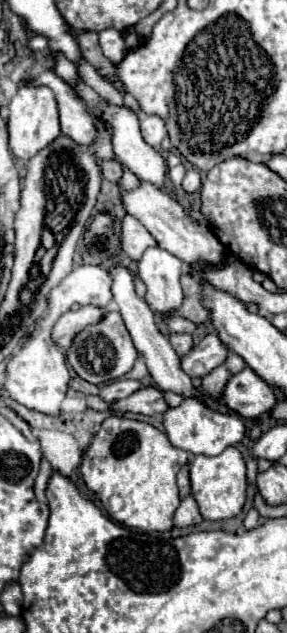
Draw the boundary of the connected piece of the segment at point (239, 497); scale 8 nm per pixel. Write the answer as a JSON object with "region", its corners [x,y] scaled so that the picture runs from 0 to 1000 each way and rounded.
{"region":[[[787,706],[767,719],[683,719],[662,728],[662,760],[669,760],[669,782],[690,791],[697,810],[725,823],[801,820],[822,817],[857,791],[857,731],[843,716],[822,706]]]}

